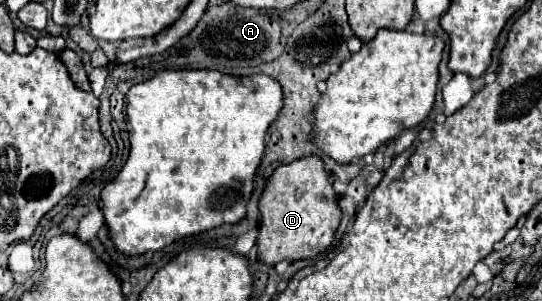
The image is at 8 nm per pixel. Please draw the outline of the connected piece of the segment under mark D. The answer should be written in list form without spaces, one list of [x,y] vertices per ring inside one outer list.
[[[304,156],[278,166],[260,196],[258,260],[274,266],[286,258],[306,260],[326,252],[334,242],[342,218],[338,202],[340,196],[332,186],[332,178],[324,168],[322,158]]]

